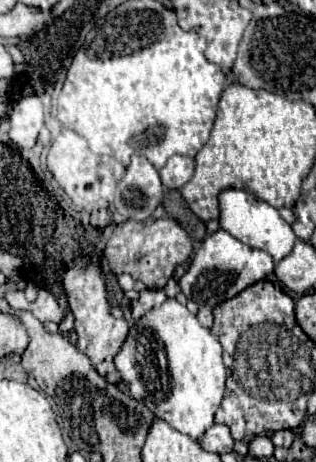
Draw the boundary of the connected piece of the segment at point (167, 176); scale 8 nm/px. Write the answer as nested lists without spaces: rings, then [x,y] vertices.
[[[173,155],[167,165],[159,171],[161,181],[167,189],[181,189],[195,171],[195,161],[191,157],[183,157],[183,155]]]

